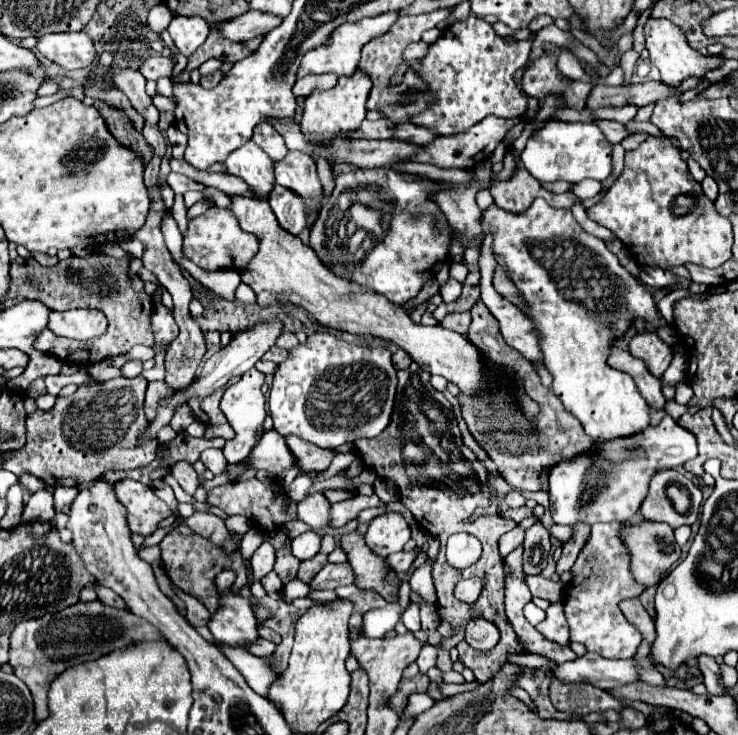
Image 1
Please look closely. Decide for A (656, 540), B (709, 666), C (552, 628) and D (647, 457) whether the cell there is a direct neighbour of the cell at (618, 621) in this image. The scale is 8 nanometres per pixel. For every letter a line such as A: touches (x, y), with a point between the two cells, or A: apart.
A: touches (629, 557)
B: apart
C: touches (566, 620)
D: touches (609, 522)

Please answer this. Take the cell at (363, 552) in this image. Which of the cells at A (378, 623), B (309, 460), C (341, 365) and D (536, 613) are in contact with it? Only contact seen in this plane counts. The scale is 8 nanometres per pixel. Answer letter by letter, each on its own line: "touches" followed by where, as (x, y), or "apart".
A: touches (398, 598)
B: apart
C: apart
D: apart

